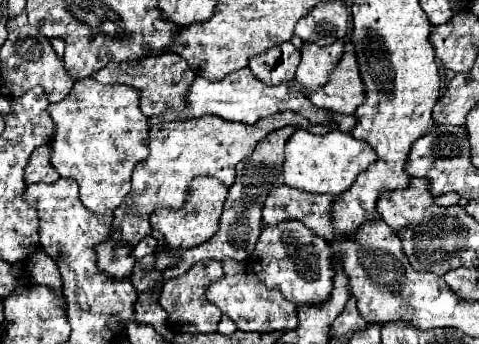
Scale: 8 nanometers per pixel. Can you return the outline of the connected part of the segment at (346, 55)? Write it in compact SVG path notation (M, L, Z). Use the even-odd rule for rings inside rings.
M347 41L343 49L343 57L335 65L335 69L329 73L329 81L315 89L307 91L301 83L295 79L291 81L315 107L329 109L335 113L355 113L355 109L361 105L363 97L363 85L357 71L357 59L353 53L353 45Z

